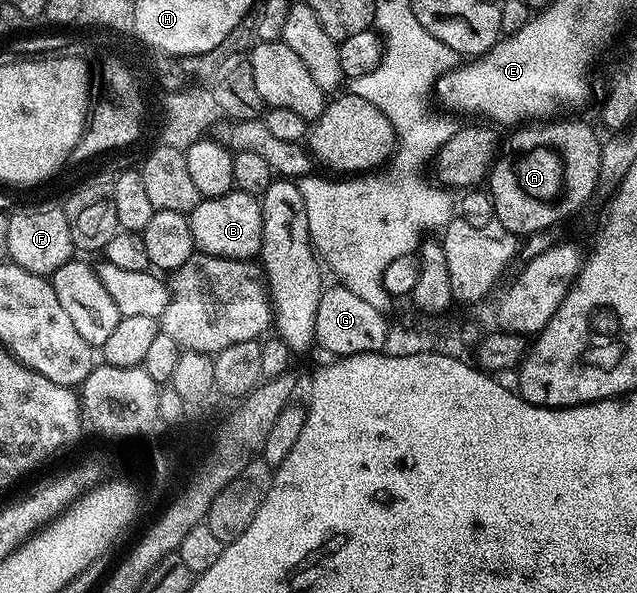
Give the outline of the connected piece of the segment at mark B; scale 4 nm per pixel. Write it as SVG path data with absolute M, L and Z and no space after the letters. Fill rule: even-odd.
M232 189L221 197L200 198L187 220L195 246L202 254L249 260L258 256L263 240L263 205L256 196Z

